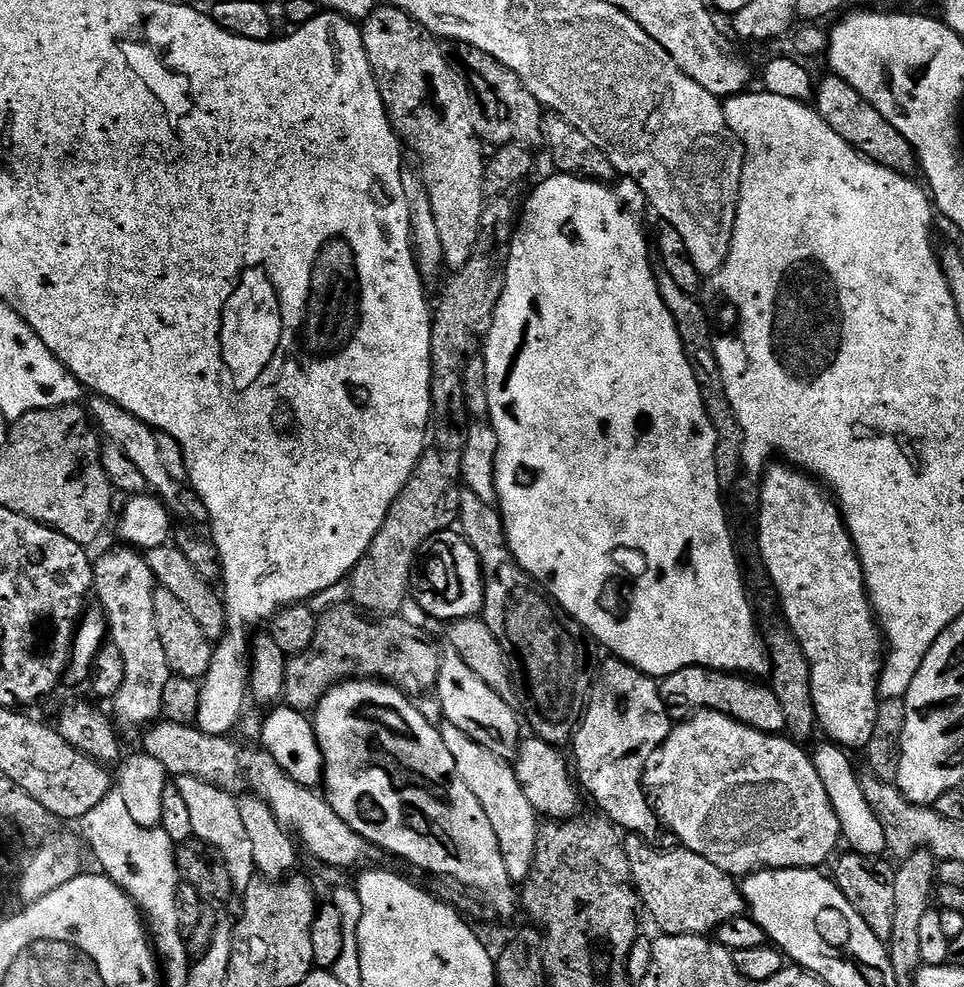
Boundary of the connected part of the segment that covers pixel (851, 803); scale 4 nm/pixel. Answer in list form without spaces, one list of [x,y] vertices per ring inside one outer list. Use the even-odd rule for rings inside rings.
[[[823,742],[811,753],[812,765],[818,770],[818,778],[822,778],[822,786],[826,786],[826,794],[830,798],[830,806],[840,823],[841,837],[848,840],[847,847],[853,852],[861,852],[867,856],[880,856],[888,847],[886,834],[882,830],[882,822],[878,822],[878,814],[866,802],[866,794],[860,785],[860,776],[852,765],[847,751],[831,742]]]

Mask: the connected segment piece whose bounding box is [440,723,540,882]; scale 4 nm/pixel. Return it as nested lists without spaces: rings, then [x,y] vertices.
[[[445,723],[440,728],[440,733],[448,743],[450,754],[456,760],[458,774],[466,782],[466,786],[470,786],[474,798],[478,798],[482,810],[486,810],[486,818],[490,818],[490,826],[494,826],[494,834],[502,850],[502,862],[506,862],[509,881],[527,880],[536,859],[536,838],[540,822],[538,813],[526,800],[519,782],[516,781],[515,767],[509,761],[495,756],[482,745],[476,744],[452,724]]]

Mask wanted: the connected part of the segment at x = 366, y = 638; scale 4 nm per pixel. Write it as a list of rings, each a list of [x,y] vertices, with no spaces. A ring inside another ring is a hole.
[[[348,602],[330,608],[316,621],[312,645],[287,661],[283,703],[297,712],[311,713],[311,708],[313,711],[337,685],[349,680],[377,679],[408,690],[412,684],[412,667],[416,664],[416,656],[430,651],[432,640],[424,636],[402,643],[404,636],[400,618],[392,616],[378,622],[376,620],[379,619],[365,615]]]

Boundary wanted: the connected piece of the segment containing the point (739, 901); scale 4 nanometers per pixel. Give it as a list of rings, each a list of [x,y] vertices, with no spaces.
[[[635,834],[629,835],[623,846],[643,911],[652,915],[663,935],[708,936],[720,925],[745,915],[741,885],[729,872],[718,870],[714,862],[702,858],[702,854],[694,854],[683,846],[659,852],[656,846],[650,846],[649,841]]]

